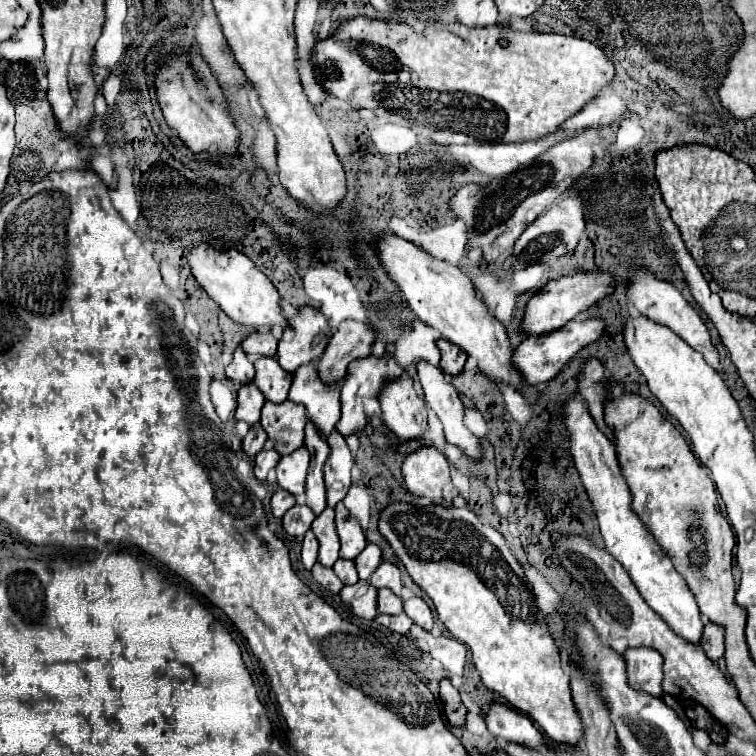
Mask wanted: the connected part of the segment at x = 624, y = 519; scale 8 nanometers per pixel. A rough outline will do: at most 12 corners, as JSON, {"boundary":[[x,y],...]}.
{"boundary":[[576,398],[572,458],[606,550],[676,634],[700,646],[684,578],[634,514],[614,444]]}

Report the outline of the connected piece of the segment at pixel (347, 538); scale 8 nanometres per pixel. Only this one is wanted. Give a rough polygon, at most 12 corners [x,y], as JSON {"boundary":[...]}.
{"boundary":[[342,502],[336,506],[340,558],[354,560],[366,548],[360,522]]}

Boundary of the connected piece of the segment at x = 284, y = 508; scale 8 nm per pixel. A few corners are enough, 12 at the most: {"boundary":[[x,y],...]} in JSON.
{"boundary":[[286,490],[272,496],[272,514],[282,518],[296,500]]}

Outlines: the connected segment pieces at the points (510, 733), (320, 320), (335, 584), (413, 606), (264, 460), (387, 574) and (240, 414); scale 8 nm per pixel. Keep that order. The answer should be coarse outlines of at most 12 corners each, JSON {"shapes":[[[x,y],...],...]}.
{"shapes":[[[490,704],[492,736],[530,748],[544,746],[532,720],[506,704]],[[300,308],[278,344],[288,374],[316,362],[330,340],[328,320]],[[314,564],[312,576],[318,584],[338,594],[344,584],[334,570]],[[422,598],[404,602],[414,624],[430,630],[432,610]],[[272,448],[254,458],[254,474],[264,482],[278,464],[280,454]],[[382,562],[370,576],[374,588],[390,588],[400,596],[400,568]],[[254,384],[238,390],[234,418],[254,426],[266,400]]]}

